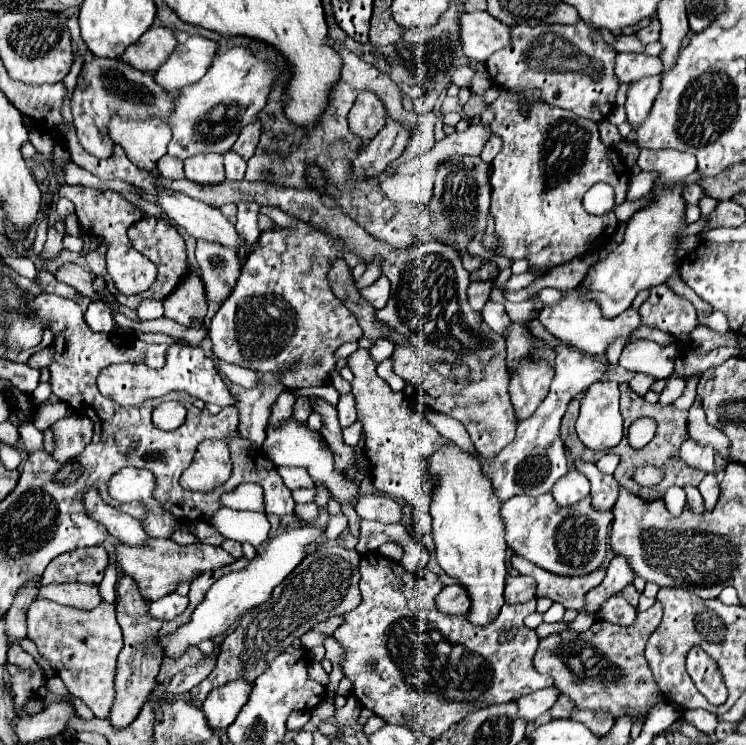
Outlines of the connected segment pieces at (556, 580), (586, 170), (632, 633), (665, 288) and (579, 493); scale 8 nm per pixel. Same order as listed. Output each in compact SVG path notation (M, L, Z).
M512 554L510 556L510 564L512 568L516 568L520 574L532 576L536 580L536 596L546 596L552 602L560 602L564 608L574 608L574 610L582 610L584 604L584 594L598 586L604 576L606 576L606 568L600 566L598 570L584 574L584 576L560 576L560 574L552 574L546 572L544 568L526 562L526 558Z
M494 84L492 88L498 91L498 98L491 104L494 110L492 130L504 142L500 154L492 160L492 174L490 174L490 186L492 186L490 214L496 224L494 234L498 236L500 242L500 256L510 260L526 258L530 266L534 266L536 270L546 270L570 262L576 256L582 256L606 244L618 226L616 216L614 212L606 212L604 216L586 214L582 208L582 196L590 190L592 184L608 182L616 192L614 198L616 204L622 204L628 190L630 172L622 164L618 152L600 142L598 124L588 118L576 116L572 110L564 110L548 102L542 104L542 100L539 100L541 90L538 88L533 92L533 102L530 102L522 92L514 92L498 84Z
M656 600L650 610L638 614L636 624L630 628L596 620L592 628L582 634L570 630L562 634L550 634L548 638L540 640L534 666L536 670L542 670L554 678L554 686L560 690L560 694L570 698L576 710L606 710L612 712L616 720L620 716L630 716L632 722L644 726L648 712L660 700L664 700L644 656L650 634L662 622L662 612L664 608Z
M666 282L650 288L648 300L640 306L642 324L668 332L672 336L690 334L696 322L696 308L678 296Z
M570 470L552 488L552 496L560 506L572 506L590 494L590 482L578 470Z

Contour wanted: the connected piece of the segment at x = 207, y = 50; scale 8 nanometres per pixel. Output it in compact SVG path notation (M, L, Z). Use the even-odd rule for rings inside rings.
M192 36L180 44L174 54L156 70L156 80L168 92L176 92L198 82L214 62L218 42L204 36Z

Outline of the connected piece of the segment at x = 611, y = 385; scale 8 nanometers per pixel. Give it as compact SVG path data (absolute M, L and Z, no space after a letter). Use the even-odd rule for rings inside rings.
M600 380L584 392L584 398L580 400L580 416L576 420L576 432L580 440L594 450L612 448L622 440L622 416L618 410L618 382Z

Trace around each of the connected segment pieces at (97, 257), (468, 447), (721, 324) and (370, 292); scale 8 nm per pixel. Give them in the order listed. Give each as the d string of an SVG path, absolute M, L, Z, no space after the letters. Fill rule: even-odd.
M100 246L100 248L96 248L96 250L90 250L90 252L86 252L86 262L88 262L88 266L90 266L90 270L94 272L94 274L98 274L98 276L102 276L104 280L106 280L106 286L108 286L108 290L112 290L116 296L120 296L118 294L118 290L114 288L114 282L111 277L108 276L108 272L106 272L106 246Z
M430 410L430 412L426 412L426 414L424 414L424 418L426 418L426 420L430 420L430 422L436 426L436 430L442 434L442 438L456 442L462 450L472 452L478 460L482 460L482 456L478 455L468 432L464 426L462 424L458 424L454 418L444 416L444 414L436 414L436 412L432 412L432 410Z
M712 312L712 314L698 314L698 322L716 330L716 332L728 332L726 328L726 316L722 316L722 312Z
M378 278L372 286L366 286L360 292L366 300L376 304L376 308L384 308L388 302L388 294L390 294L390 282L388 278Z

